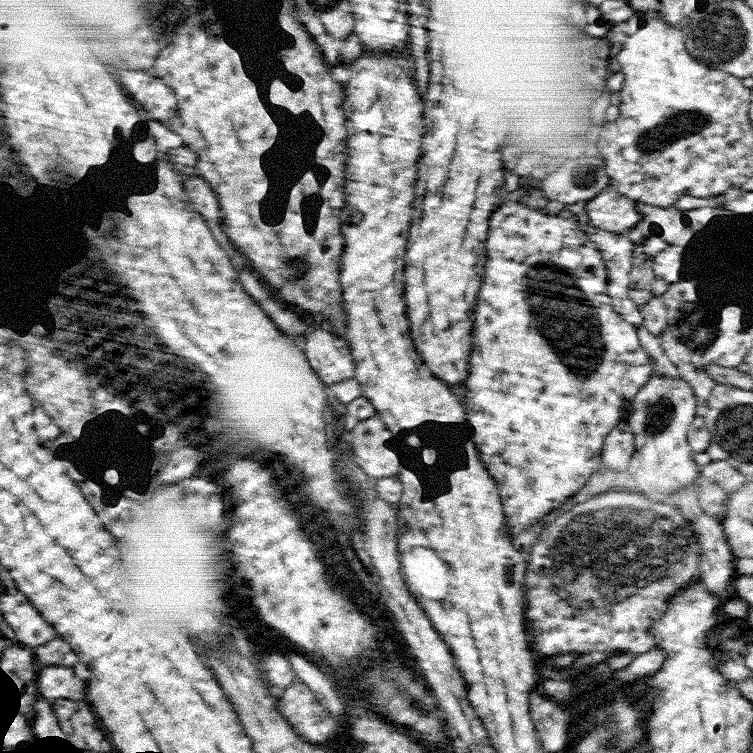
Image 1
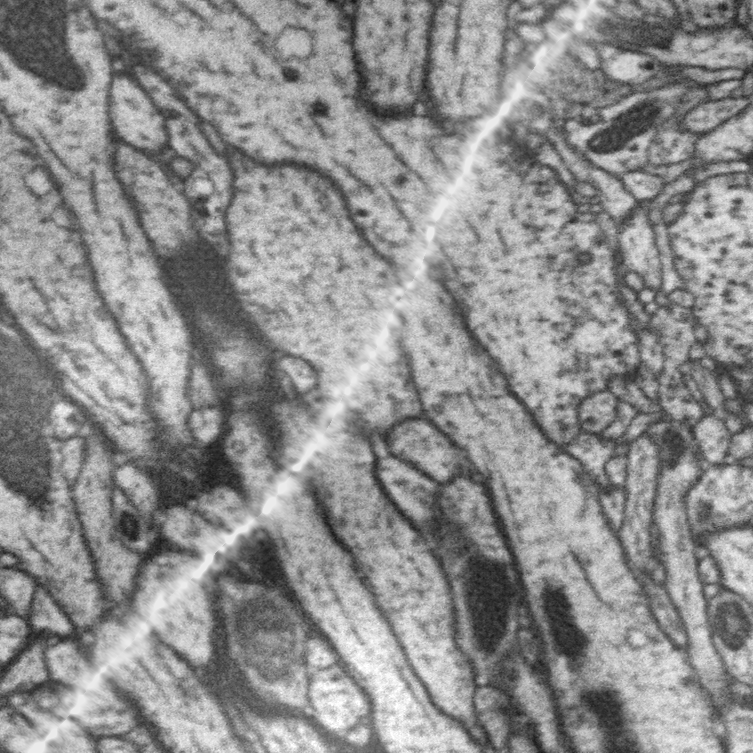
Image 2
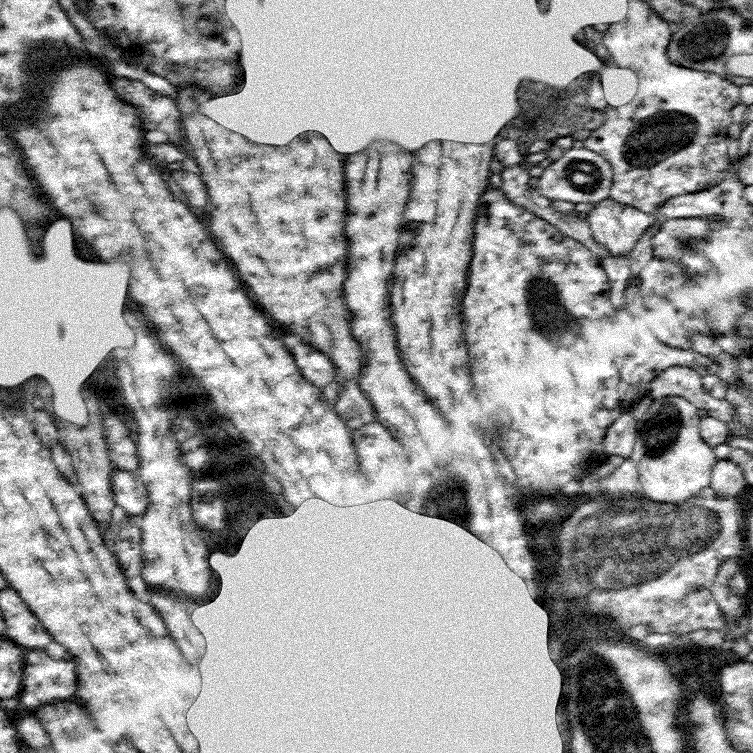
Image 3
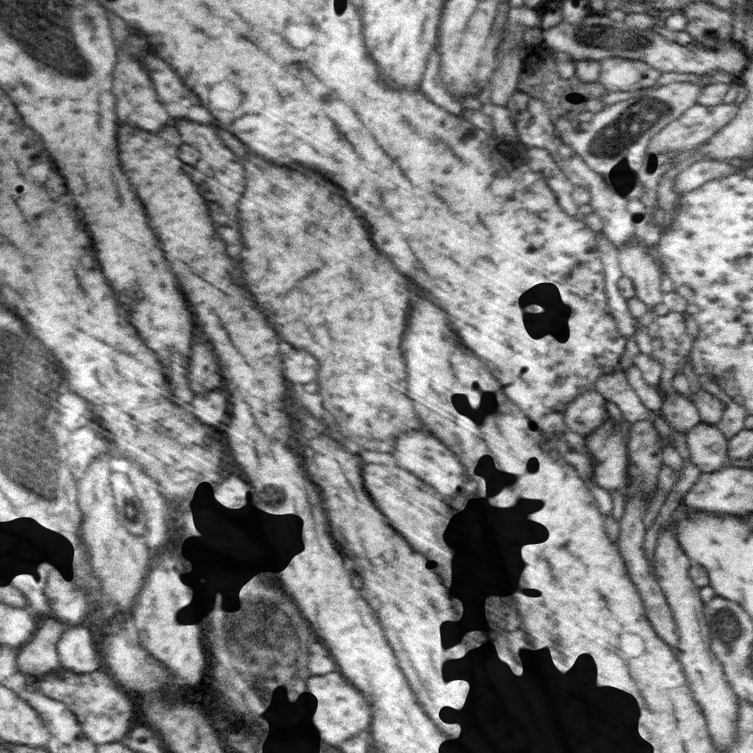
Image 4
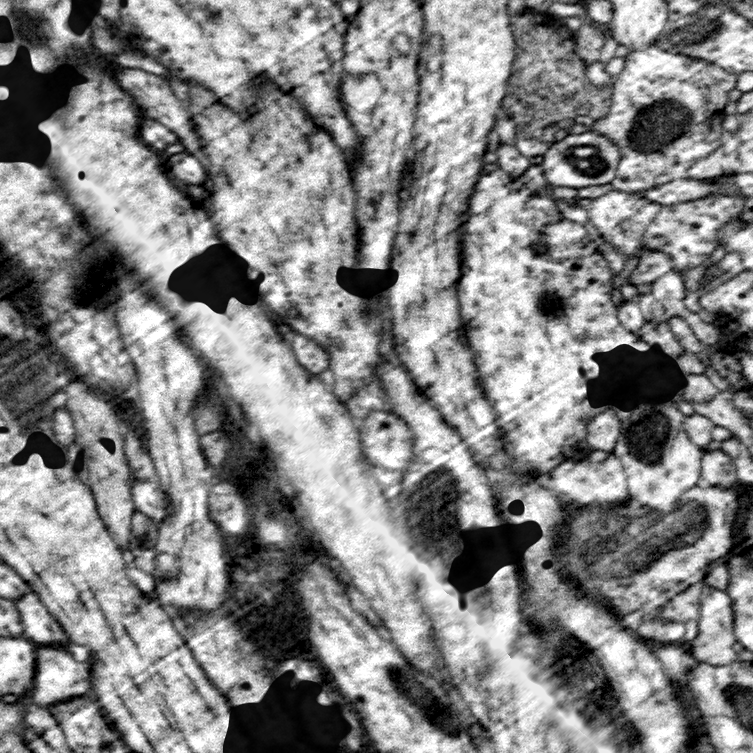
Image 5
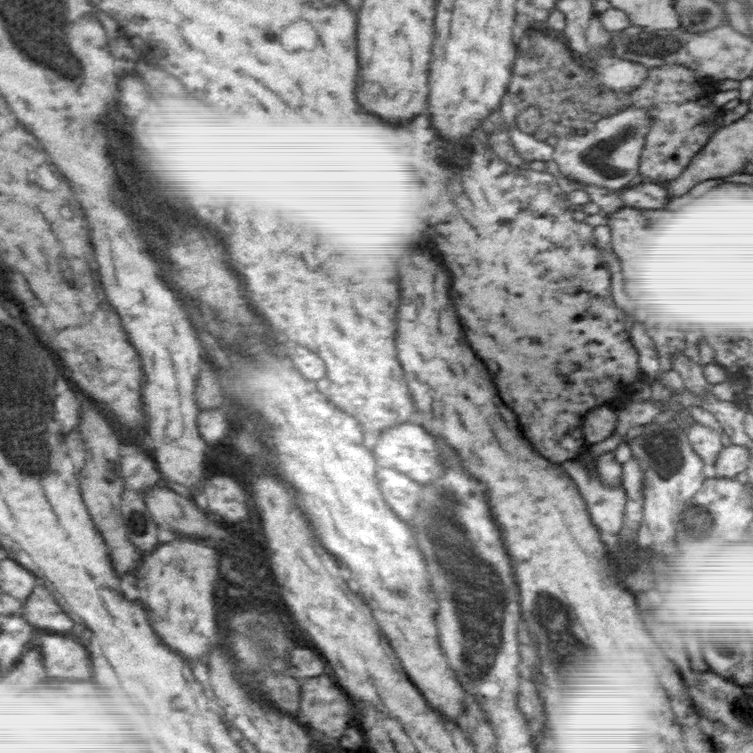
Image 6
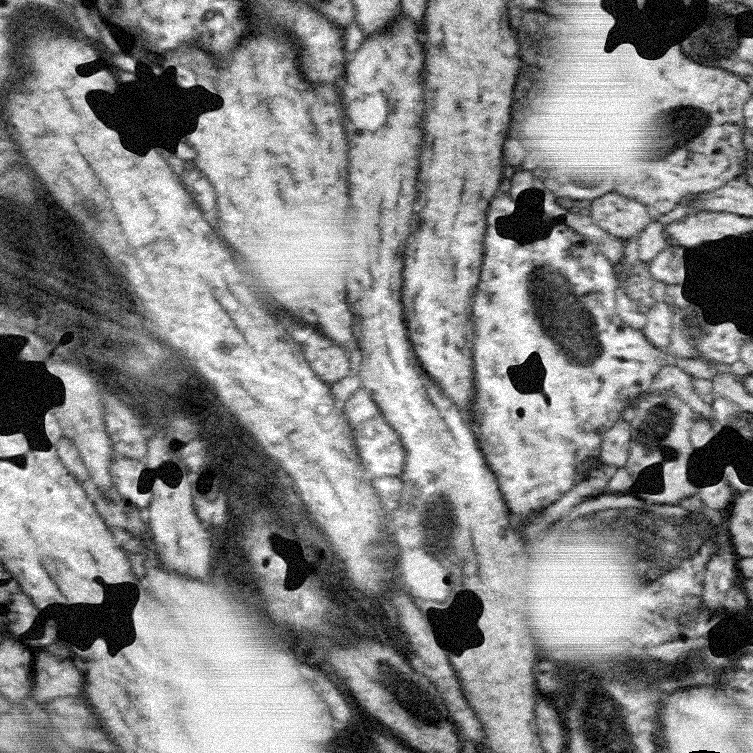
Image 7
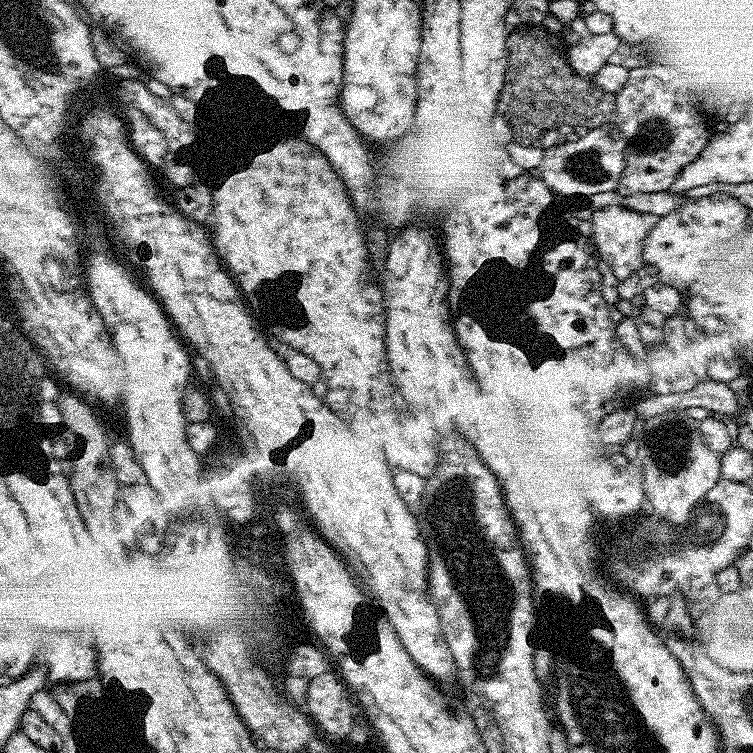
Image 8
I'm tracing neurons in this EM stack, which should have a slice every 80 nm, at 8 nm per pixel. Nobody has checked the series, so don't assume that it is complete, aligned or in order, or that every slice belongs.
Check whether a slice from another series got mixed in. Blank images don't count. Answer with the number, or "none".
none

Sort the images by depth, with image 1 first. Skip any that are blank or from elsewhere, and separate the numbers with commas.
1, 7, 3, 5, 8, 6, 2, 4

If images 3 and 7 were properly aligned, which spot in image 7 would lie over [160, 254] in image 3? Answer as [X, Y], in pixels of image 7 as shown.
[167, 249]

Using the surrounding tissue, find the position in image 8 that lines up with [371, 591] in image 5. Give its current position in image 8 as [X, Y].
[374, 580]

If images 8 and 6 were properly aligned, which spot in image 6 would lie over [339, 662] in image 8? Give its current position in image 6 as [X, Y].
[329, 666]

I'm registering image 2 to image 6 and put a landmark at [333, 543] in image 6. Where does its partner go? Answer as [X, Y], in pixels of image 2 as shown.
[339, 535]

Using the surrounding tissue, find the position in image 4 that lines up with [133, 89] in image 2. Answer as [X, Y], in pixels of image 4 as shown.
[139, 81]

